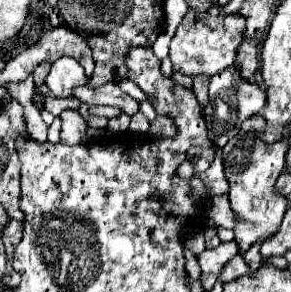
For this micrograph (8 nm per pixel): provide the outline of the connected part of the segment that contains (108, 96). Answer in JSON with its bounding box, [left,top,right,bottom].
[75,84,139,116]

